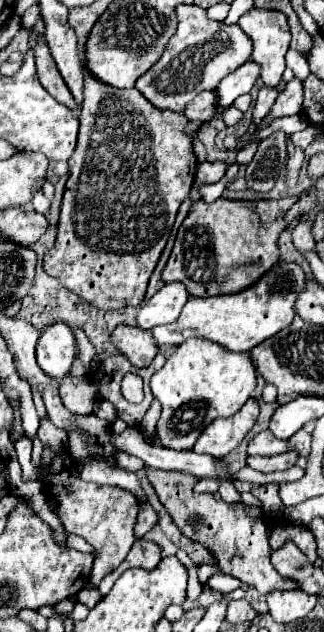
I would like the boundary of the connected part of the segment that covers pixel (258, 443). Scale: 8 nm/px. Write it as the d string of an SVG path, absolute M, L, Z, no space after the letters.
M269 429L257 433L247 445L249 455L277 455L277 453L283 453L285 449L287 449L287 441L273 437Z

